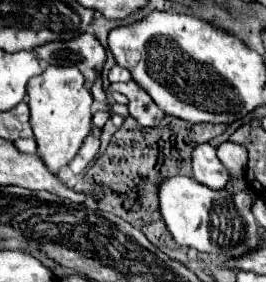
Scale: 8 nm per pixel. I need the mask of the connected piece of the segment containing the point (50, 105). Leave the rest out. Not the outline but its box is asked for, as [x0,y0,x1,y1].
[27,65,91,175]

